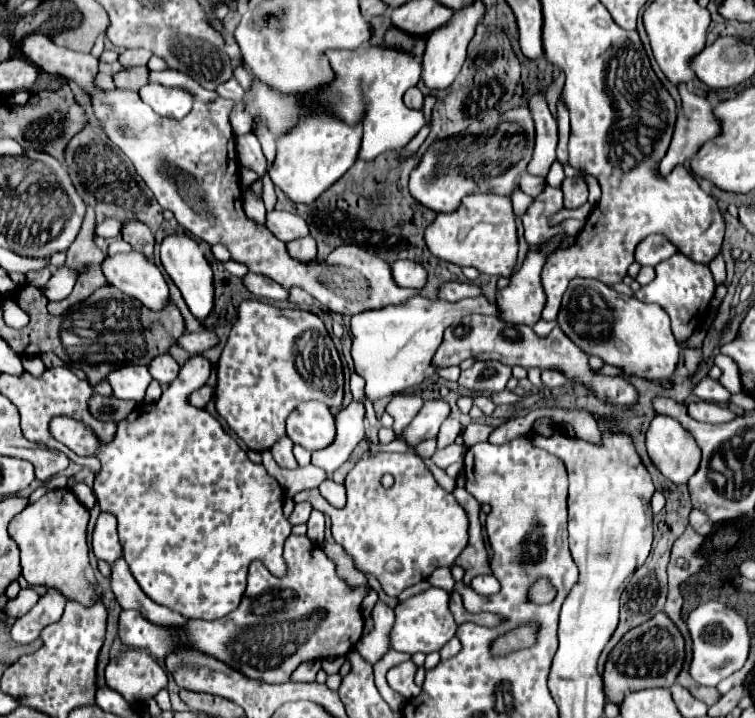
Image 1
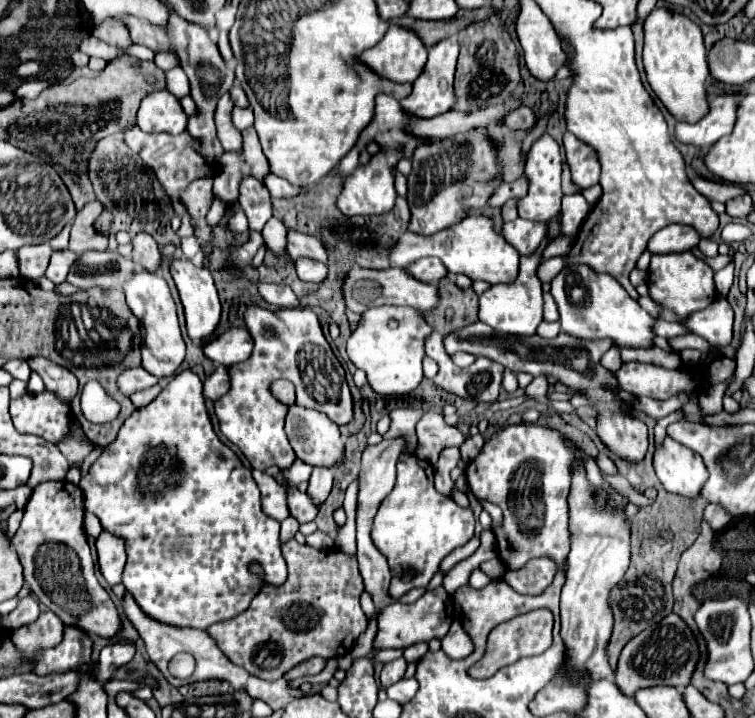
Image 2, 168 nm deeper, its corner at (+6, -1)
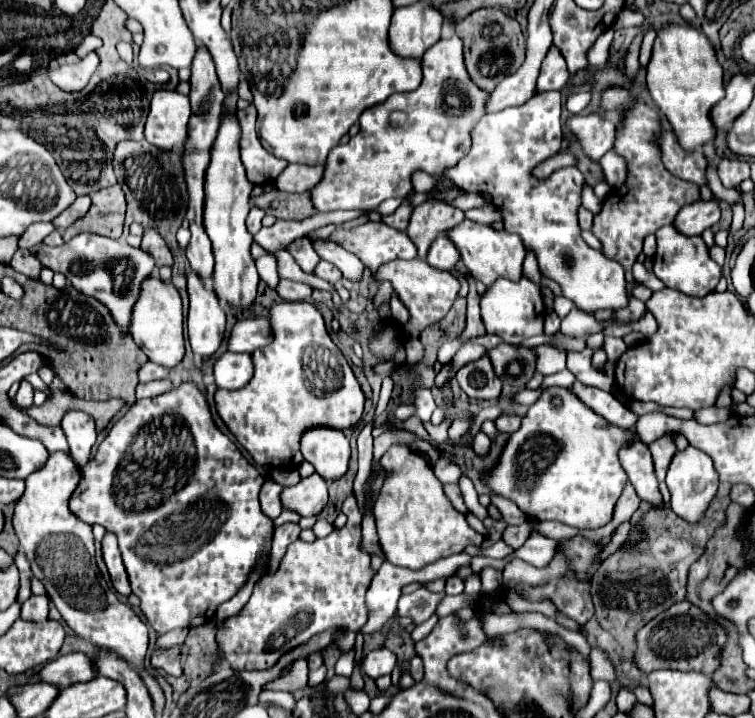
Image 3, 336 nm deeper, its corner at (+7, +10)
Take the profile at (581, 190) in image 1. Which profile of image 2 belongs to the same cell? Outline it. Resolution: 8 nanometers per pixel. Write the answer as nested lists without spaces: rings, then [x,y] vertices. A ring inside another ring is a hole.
[[[565,134],[563,146],[567,152],[567,164],[571,168],[571,180],[581,190],[599,182],[599,160],[591,146],[577,140],[573,134]]]

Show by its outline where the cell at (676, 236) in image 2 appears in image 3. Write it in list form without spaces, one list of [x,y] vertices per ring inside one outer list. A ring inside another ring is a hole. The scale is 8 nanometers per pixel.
[[[696,201],[692,205],[686,205],[680,209],[680,213],[674,219],[674,225],[684,233],[684,235],[700,235],[702,231],[710,229],[720,221],[720,207],[718,201]]]

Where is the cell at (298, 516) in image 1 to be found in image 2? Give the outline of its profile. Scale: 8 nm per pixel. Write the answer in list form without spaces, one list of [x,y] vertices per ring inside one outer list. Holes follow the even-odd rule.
[[[287,516],[287,518],[281,522],[281,540],[293,538],[297,530],[299,530],[299,522],[297,522],[293,516]]]

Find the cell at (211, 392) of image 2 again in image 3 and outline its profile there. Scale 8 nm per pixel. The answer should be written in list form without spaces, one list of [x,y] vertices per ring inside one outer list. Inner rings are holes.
[[[224,353],[214,363],[216,385],[222,389],[240,389],[252,379],[252,357],[248,353]]]

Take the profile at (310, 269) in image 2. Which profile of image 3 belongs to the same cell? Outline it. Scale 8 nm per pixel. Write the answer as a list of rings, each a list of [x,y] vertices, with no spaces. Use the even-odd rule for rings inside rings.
[[[320,261],[318,267],[316,267],[316,277],[322,277],[322,279],[326,279],[328,283],[334,285],[336,281],[342,279],[342,273],[340,273],[332,263],[328,263],[328,261]]]

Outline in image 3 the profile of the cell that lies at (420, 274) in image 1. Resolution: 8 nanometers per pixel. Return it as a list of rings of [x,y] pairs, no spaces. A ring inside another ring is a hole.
[[[440,235],[440,237],[432,243],[426,261],[428,261],[432,267],[436,267],[436,269],[446,269],[446,271],[450,271],[450,269],[454,269],[454,265],[460,261],[460,251],[456,251],[456,245],[454,245],[446,235]]]

